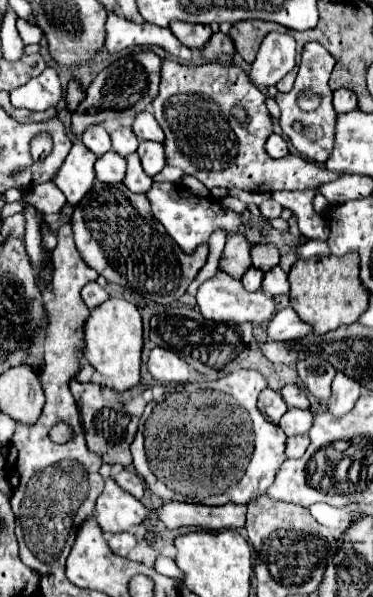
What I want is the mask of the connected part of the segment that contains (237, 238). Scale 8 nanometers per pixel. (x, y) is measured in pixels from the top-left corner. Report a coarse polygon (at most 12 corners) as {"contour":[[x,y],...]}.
{"contour":[[234,233],[224,247],[224,267],[240,279],[250,267],[252,245]]}

